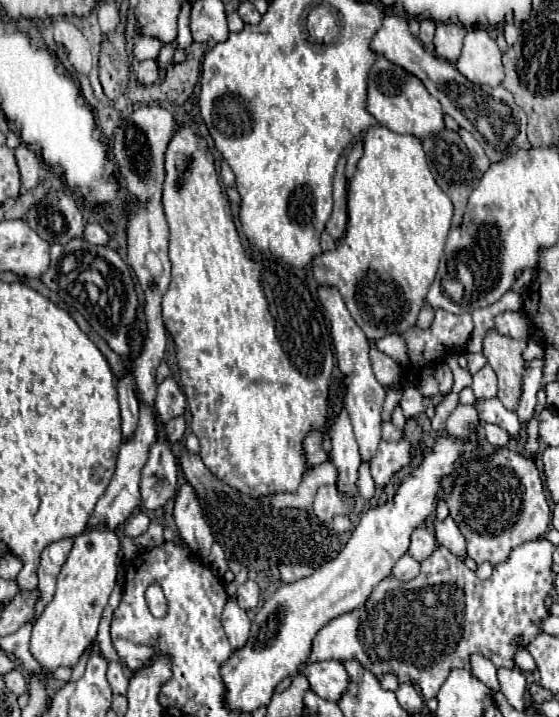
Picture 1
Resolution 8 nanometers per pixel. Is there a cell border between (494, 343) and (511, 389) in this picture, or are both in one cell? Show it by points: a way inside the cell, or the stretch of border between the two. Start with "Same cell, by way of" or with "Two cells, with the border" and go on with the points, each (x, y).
Same cell, by way of (510, 372)

